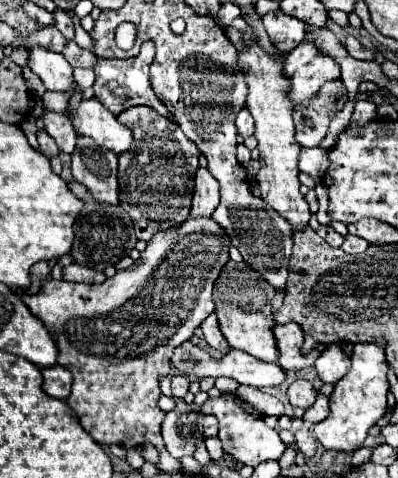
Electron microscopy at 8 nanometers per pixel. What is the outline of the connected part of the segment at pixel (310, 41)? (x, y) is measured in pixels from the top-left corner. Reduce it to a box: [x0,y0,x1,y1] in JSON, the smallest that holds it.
[284,35,340,105]

